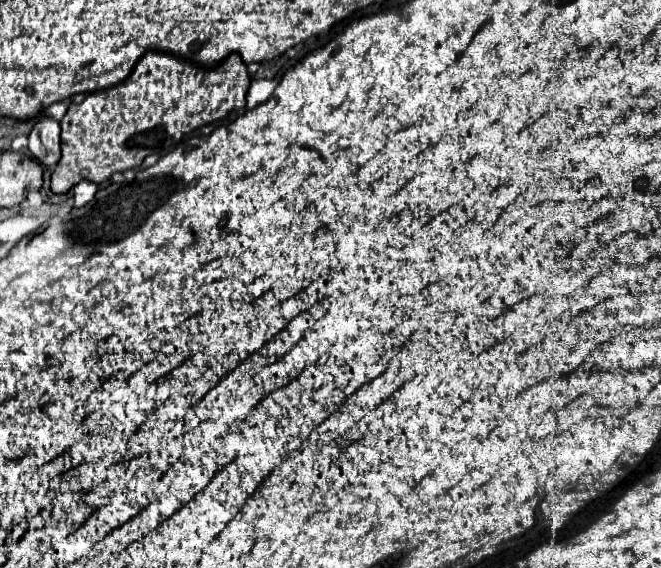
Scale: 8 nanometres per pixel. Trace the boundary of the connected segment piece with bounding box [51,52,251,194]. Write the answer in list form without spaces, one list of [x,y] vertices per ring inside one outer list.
[[[147,52],[137,62],[129,78],[119,82],[115,88],[93,92],[81,104],[73,102],[69,106],[67,114],[61,120],[61,160],[51,176],[51,190],[55,194],[65,194],[85,178],[89,182],[101,184],[115,172],[125,172],[129,168],[141,166],[141,162],[151,154],[165,154],[175,150],[179,144],[183,144],[183,138],[187,138],[185,134],[191,134],[195,128],[201,128],[213,120],[221,120],[233,110],[245,108],[249,82],[251,78],[239,54],[227,56],[213,68],[201,68],[177,56]]]

